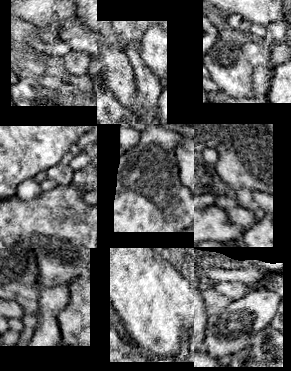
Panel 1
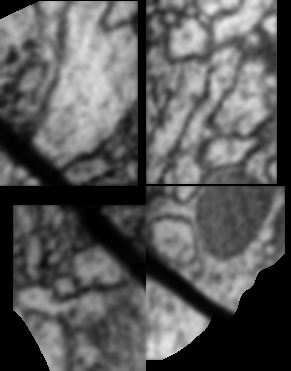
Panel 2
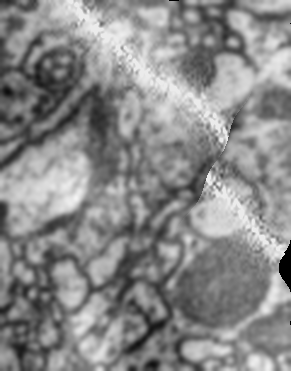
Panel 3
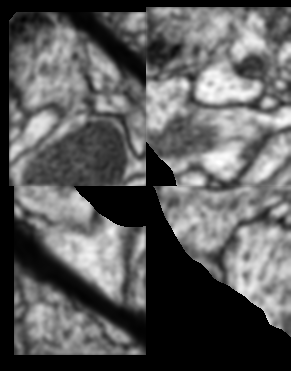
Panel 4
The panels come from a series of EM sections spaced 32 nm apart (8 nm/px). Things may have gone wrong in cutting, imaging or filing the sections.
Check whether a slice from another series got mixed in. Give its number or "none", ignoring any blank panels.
none

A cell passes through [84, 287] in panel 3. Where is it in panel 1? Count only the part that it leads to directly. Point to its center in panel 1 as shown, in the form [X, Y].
[158, 47]

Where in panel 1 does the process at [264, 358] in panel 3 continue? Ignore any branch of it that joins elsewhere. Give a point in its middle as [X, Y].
[243, 217]

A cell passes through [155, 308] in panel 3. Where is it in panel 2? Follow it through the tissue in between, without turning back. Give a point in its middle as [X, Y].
[223, 150]

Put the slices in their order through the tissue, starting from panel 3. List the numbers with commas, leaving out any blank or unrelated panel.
3, 4, 2, 1

